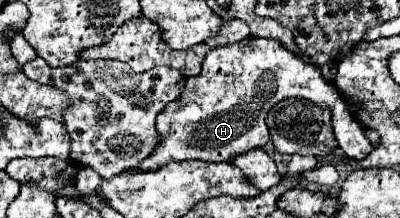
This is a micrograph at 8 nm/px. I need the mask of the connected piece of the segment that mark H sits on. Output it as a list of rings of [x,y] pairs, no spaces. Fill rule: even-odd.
[[[247,37],[245,41],[215,47],[207,53],[201,73],[187,77],[181,97],[157,115],[159,143],[137,169],[153,171],[169,161],[191,159],[229,161],[233,155],[263,147],[269,141],[265,115],[277,101],[287,97],[309,99],[319,109],[329,109],[335,139],[345,155],[353,159],[369,155],[371,143],[365,137],[365,129],[349,115],[335,85],[325,81],[319,67],[305,63],[299,55],[285,49],[285,45],[277,45],[277,41]]]

